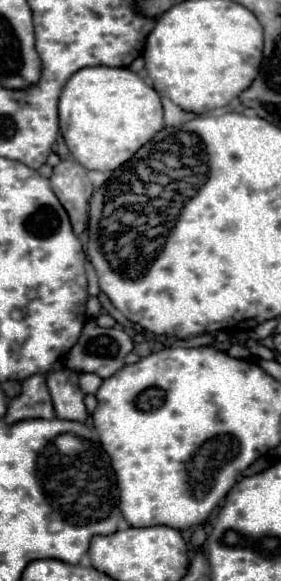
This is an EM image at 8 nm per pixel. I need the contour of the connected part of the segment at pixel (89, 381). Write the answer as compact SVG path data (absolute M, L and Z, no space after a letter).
M83 373L79 377L79 387L83 393L95 393L99 389L99 383L103 379L99 379L99 375L91 375L91 373Z

